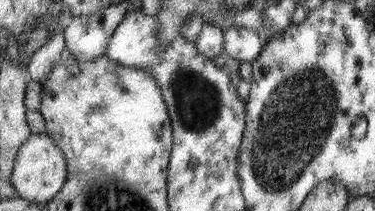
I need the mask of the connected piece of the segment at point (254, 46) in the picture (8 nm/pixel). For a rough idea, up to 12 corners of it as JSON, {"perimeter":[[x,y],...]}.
{"perimeter":[[226,27],[224,57],[254,62],[266,39],[255,30]]}

